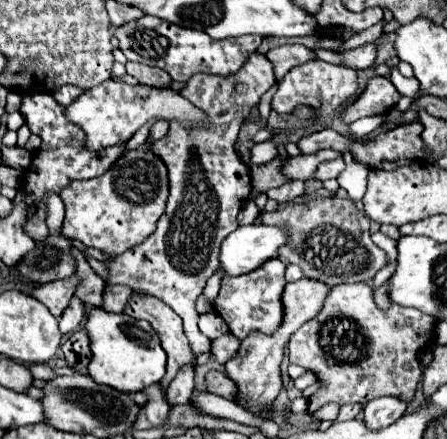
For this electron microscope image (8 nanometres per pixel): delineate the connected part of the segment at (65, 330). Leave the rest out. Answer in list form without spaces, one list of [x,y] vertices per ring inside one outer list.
[[[72,297],[68,309],[64,311],[64,315],[60,317],[60,331],[62,335],[68,335],[72,333],[84,319],[86,319],[86,303],[80,301],[78,297]]]

